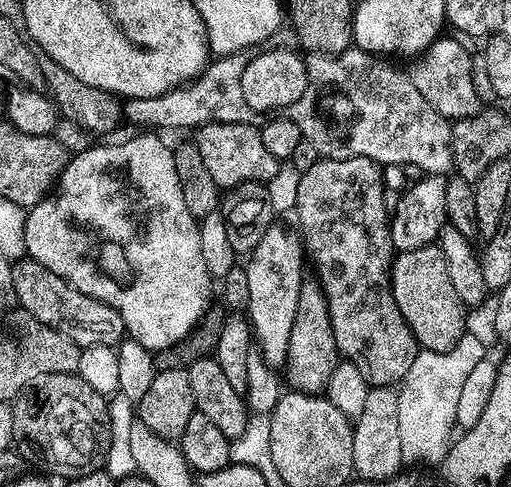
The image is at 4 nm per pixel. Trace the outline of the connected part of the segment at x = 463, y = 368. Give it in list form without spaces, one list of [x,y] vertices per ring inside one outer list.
[[[465,331],[447,352],[420,350],[413,365],[399,383],[398,426],[400,428],[401,453],[404,462],[421,459],[431,465],[442,464],[450,449],[456,430],[458,398],[462,384],[476,364],[486,357],[484,343],[472,331]]]

